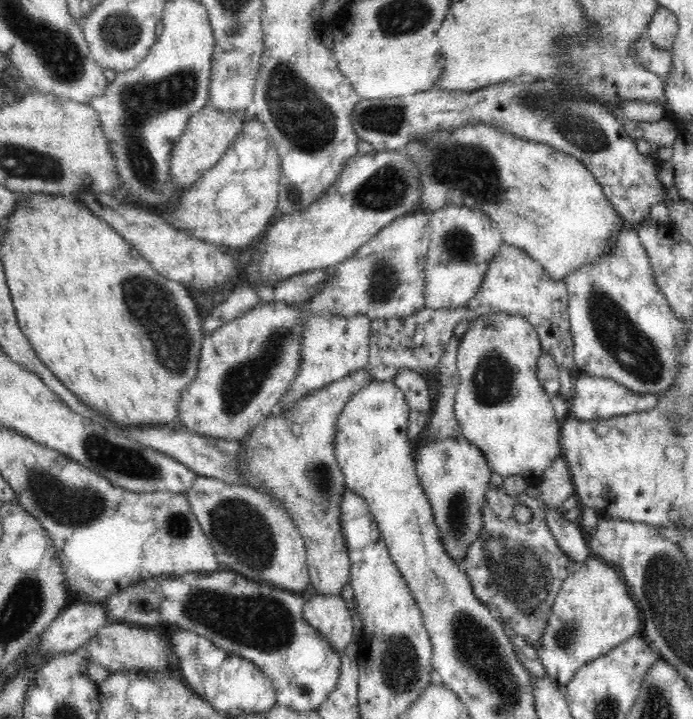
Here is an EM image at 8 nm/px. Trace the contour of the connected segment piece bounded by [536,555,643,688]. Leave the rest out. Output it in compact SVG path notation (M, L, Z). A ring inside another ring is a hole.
M592 555L580 565L581 567L577 571L574 571L569 578L566 578L562 588L560 588L558 596L556 596L556 600L554 600L552 612L550 612L550 616L548 618L549 621L546 622L546 632L542 634L542 644L536 648L538 659L543 664L548 674L548 678L550 678L552 682L556 682L562 688L564 688L572 680L572 677L581 666L584 666L587 662L590 662L607 652L610 652L610 650L612 650L615 646L622 644L622 642L626 642L627 638L640 633L643 625L642 614L638 610L638 605L634 602L634 599L628 590L628 585L626 585L625 581L622 580L621 573L616 571L616 568L614 568L613 565L610 565L602 561L602 559Z

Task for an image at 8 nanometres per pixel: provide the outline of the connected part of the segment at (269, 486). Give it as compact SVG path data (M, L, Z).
M366 368L362 370L358 370L358 372L354 372L350 374L346 378L342 378L342 380L334 382L320 390L316 390L316 392L310 392L308 396L304 396L301 398L290 408L290 410L275 410L273 413L268 416L268 418L264 418L260 424L254 430L251 431L250 435L247 435L241 442L241 446L245 448L242 450L242 458L238 460L238 473L242 475L242 481L244 484L254 487L258 490L262 490L263 492L270 493L270 495L274 495L278 501L280 501L280 505L286 507L286 511L292 515L292 519L294 519L294 523L296 523L296 527L298 527L298 531L302 535L304 539L304 544L306 545L306 554L307 554L307 564L309 568L310 581L312 583L312 588L316 590L317 594L334 594L341 596L342 590L344 590L344 586L349 584L350 581L350 570L351 570L351 560L349 559L349 554L347 553L347 546L345 543L344 535L342 534L341 527L341 514L340 507L342 502L342 495L344 490L346 490L345 486L345 478L336 460L334 454L334 440L336 439L336 421L338 420L339 414L342 412L342 409L345 407L345 404L352 398L353 394L356 394L359 390L362 390L362 386L366 386L366 384L373 382L373 378L369 372L367 372Z

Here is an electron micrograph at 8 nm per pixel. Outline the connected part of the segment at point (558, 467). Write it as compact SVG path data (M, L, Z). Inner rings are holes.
M562 457L554 459L554 462L548 465L537 480L542 501L547 507L558 509L570 496L576 497L572 480L568 463Z

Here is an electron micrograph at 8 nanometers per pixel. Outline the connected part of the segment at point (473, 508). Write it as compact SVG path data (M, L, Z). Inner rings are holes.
M447 439L446 441L437 441L436 443L428 443L421 448L414 450L414 460L416 463L416 474L420 479L420 484L432 505L434 511L434 520L438 525L438 532L442 537L442 545L446 547L446 552L460 566L460 570L465 572L461 566L462 559L465 557L466 551L472 544L472 541L480 535L483 527L482 511L487 504L487 490L490 486L492 469L484 457L482 450L478 446L470 445L462 442L461 439Z

